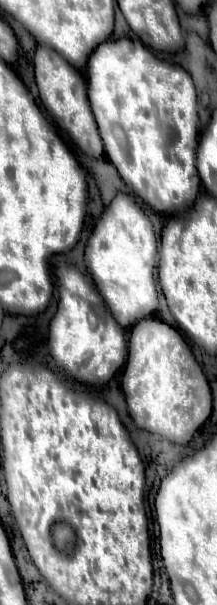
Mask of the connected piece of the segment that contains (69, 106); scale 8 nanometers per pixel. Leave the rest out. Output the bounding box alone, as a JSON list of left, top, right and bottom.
[33,44,103,156]

